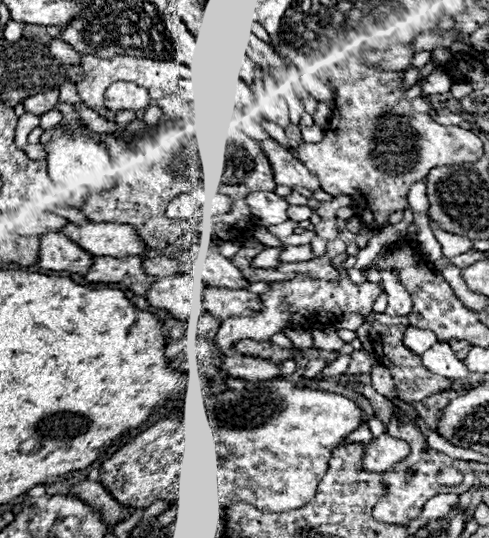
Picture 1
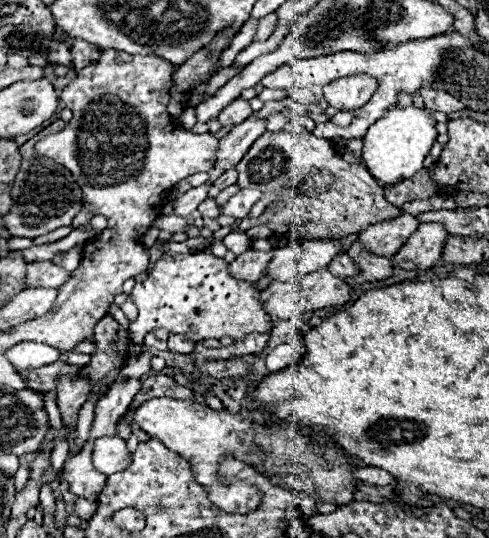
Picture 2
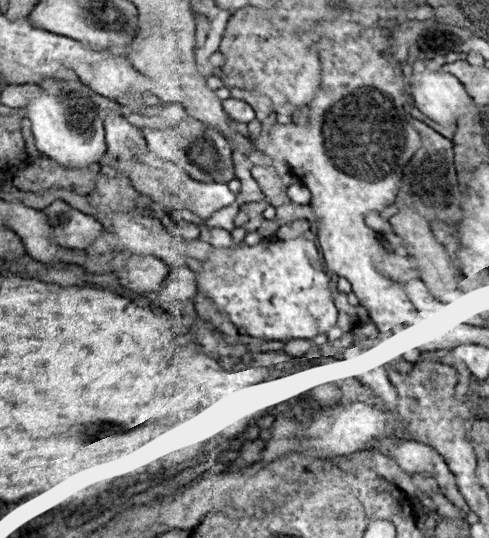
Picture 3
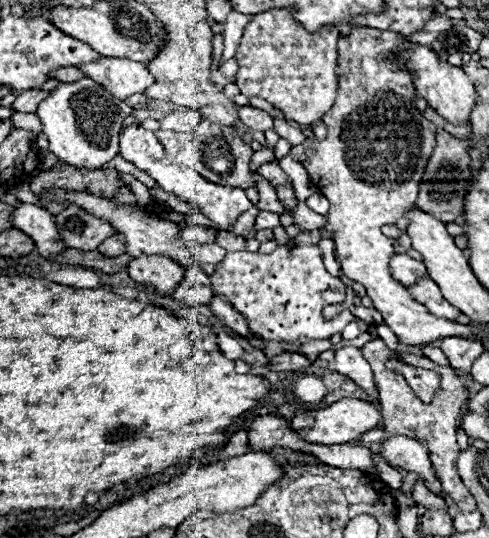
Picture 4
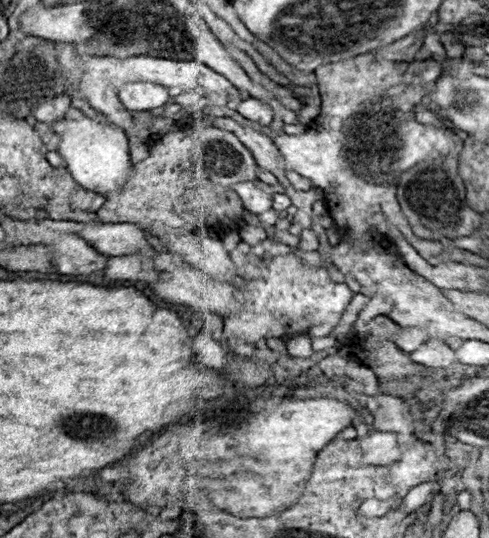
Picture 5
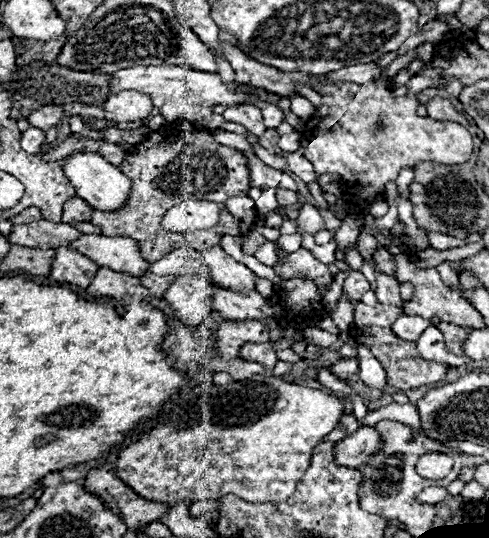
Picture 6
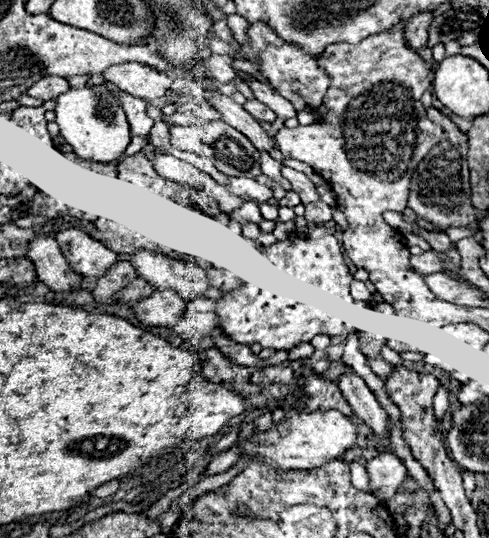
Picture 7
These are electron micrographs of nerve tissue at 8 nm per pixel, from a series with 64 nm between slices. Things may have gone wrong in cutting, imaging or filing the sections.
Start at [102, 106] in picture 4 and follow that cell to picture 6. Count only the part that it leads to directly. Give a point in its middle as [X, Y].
[104, 187]

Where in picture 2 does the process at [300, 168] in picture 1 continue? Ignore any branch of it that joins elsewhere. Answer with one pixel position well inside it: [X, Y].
[231, 147]

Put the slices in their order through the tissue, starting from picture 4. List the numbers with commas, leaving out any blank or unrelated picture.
4, 3, 7, 2, 5, 1, 6

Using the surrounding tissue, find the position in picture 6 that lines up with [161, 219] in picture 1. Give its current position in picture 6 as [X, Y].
[153, 232]

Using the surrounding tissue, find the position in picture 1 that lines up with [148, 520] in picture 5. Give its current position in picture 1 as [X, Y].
[138, 515]

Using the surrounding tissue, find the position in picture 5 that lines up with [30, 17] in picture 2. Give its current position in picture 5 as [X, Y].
[462, 7]

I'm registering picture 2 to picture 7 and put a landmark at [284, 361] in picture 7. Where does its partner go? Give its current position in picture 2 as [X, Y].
[197, 353]

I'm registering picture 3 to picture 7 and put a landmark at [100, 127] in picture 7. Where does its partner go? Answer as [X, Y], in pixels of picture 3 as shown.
[76, 134]

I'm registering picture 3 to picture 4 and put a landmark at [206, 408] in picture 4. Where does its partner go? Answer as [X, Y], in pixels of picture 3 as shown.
[211, 392]

